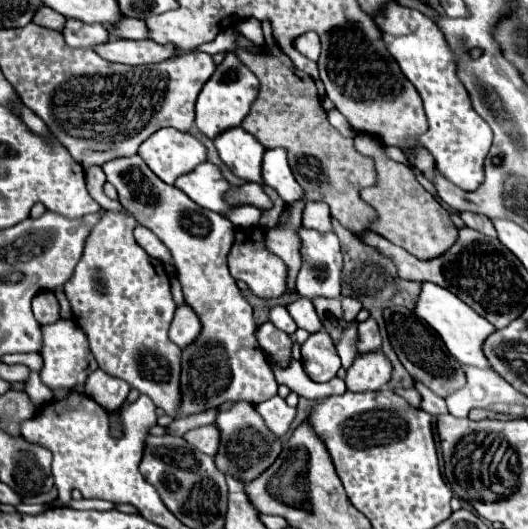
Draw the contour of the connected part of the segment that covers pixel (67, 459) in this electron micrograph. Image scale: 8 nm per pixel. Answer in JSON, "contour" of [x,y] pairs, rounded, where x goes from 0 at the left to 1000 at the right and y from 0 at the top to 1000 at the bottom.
{"contour":[[[134,739],[119,758],[97,758],[70,792],[40,796],[36,811],[55,837],[74,837],[97,853],[98,898],[112,924],[112,947],[127,951],[134,924],[150,924],[161,943],[199,943],[210,951],[233,951],[237,940],[252,940],[252,958],[259,962],[286,932],[301,940],[294,921],[263,894],[278,811],[297,800],[294,762],[278,747],[263,747],[256,762],[233,766],[229,800],[233,826],[210,826],[210,784],[172,750]]]}

